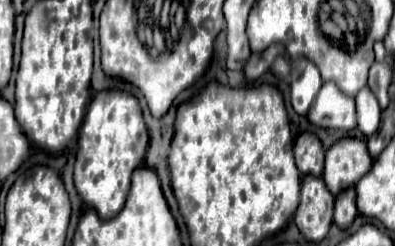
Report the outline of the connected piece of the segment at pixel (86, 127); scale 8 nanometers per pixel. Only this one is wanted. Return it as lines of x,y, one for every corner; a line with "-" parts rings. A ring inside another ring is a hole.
123,89
97,91
79,129
75,187
83,203
95,207
101,219
111,219
123,209
131,189
131,173
143,163
147,145
149,135
137,97

